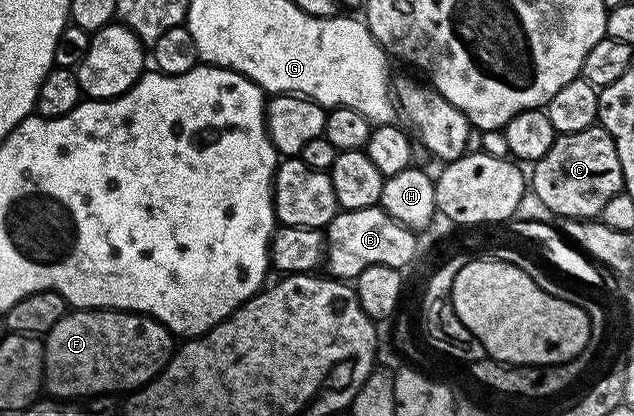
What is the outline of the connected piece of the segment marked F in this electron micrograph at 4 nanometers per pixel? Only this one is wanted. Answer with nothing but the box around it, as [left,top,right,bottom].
[43,310,174,400]

